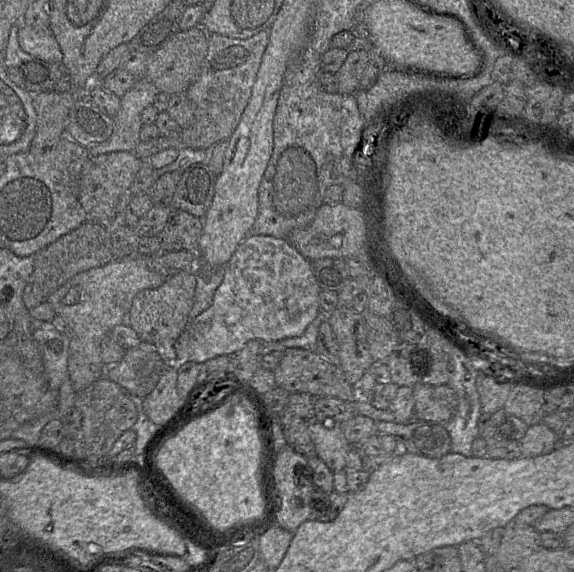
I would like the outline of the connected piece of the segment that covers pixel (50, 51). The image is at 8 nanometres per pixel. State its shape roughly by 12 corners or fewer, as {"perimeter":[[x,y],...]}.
{"perimeter":[[18,26],[18,43],[36,59],[61,63],[49,28]]}

